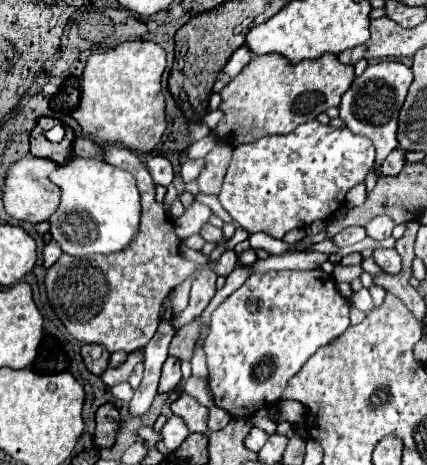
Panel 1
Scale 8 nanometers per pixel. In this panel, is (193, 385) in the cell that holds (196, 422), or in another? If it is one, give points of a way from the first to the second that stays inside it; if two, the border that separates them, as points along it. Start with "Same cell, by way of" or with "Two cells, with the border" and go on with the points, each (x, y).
Two cells, with the border (183, 391), (186, 394), (191, 394), (200, 404), (209, 408)

